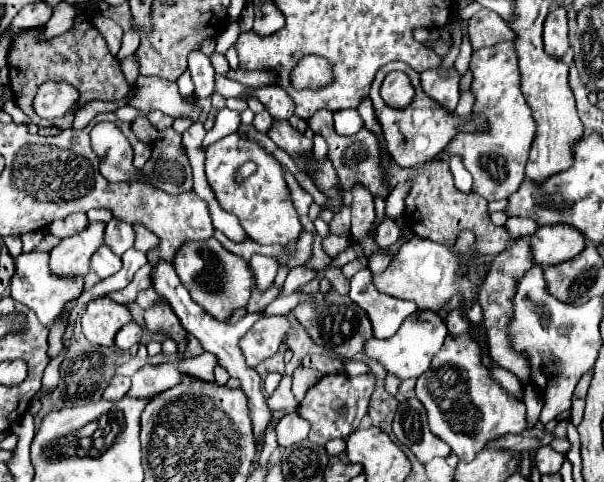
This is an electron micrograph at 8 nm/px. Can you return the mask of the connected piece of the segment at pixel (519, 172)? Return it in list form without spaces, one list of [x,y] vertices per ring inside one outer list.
[[[504,41],[492,47],[476,49],[472,53],[470,71],[474,77],[470,87],[474,95],[472,115],[484,117],[488,127],[474,133],[458,133],[446,149],[450,155],[462,155],[464,167],[474,177],[474,193],[482,195],[488,201],[508,199],[512,193],[518,191],[524,179],[528,151],[532,147],[532,139],[536,137],[536,121],[532,119],[532,111],[520,91],[520,69],[514,43]]]

